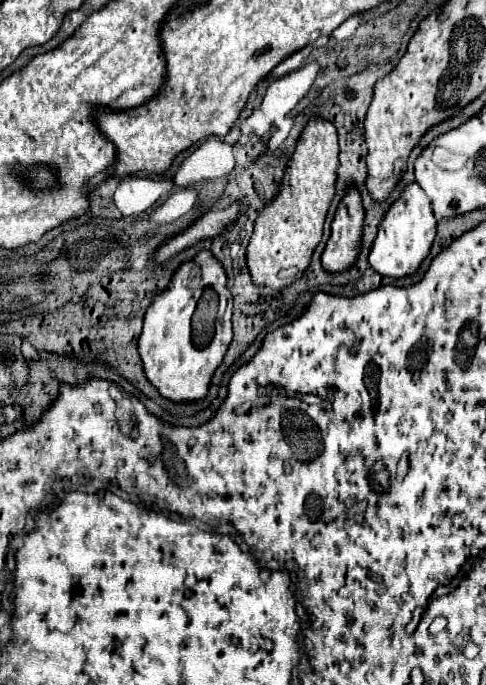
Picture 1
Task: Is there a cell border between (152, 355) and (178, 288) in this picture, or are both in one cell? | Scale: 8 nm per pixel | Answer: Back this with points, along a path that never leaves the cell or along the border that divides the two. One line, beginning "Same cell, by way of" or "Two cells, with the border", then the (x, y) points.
Same cell, by way of (160, 320)

